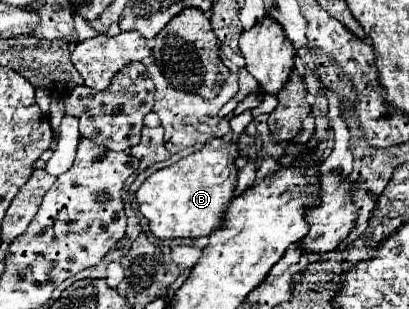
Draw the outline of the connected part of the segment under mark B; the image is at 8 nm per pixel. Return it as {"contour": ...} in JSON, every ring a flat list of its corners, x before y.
{"contour":[[222,139,208,141,200,151,180,159,178,163,154,171,136,191,136,201,140,213,148,219,150,231,158,239,176,239,176,237,202,237,210,235,214,229,220,227,220,213,226,209,226,203,232,199,232,191,236,187,236,165,234,159,238,157,238,145,226,143]]}

